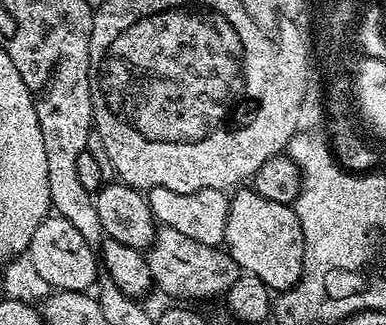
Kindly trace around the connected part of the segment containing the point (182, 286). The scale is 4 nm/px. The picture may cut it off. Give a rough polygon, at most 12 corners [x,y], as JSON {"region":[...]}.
{"region":[[158,228],[154,286],[181,303],[220,298],[242,275],[224,248]]}

